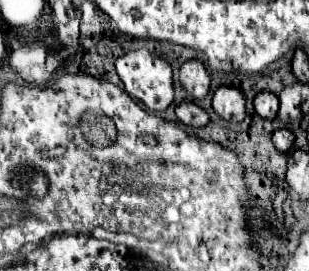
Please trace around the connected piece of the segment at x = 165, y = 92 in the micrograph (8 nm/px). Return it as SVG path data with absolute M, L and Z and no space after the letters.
M139 48L117 58L115 68L127 94L131 98L141 100L149 110L163 112L173 102L173 72L171 72L171 64L163 56L151 52L149 48Z

